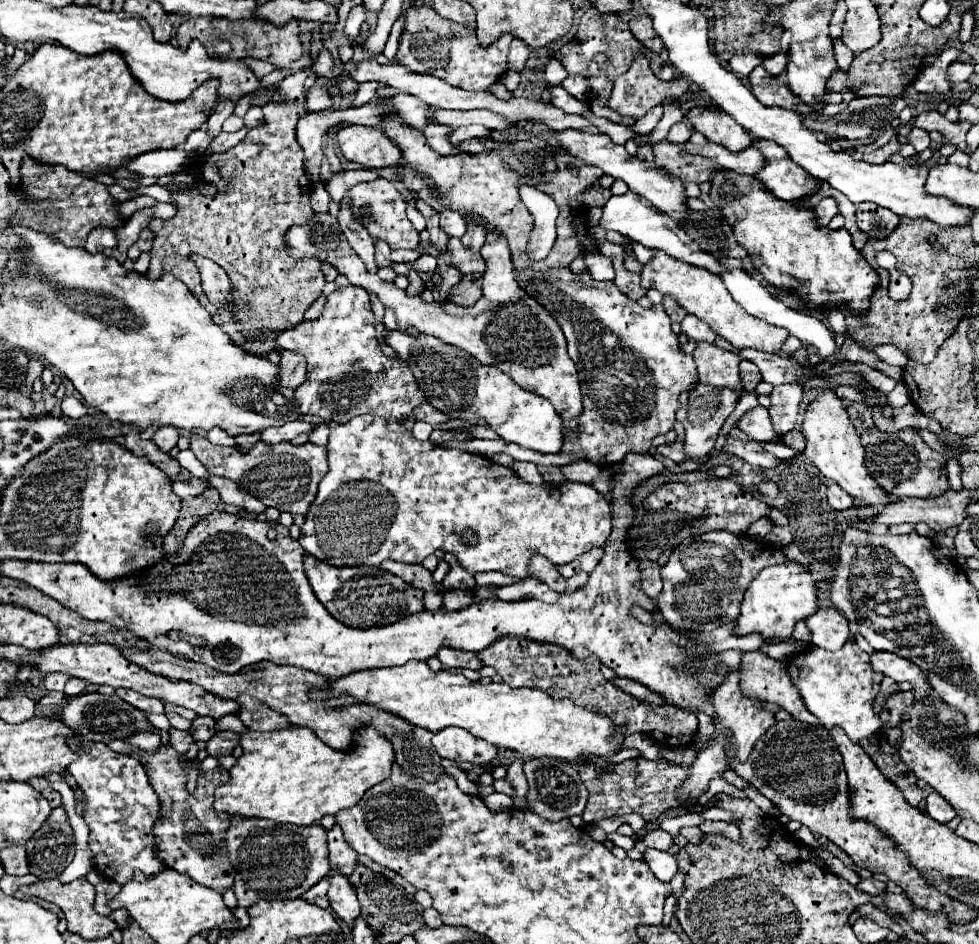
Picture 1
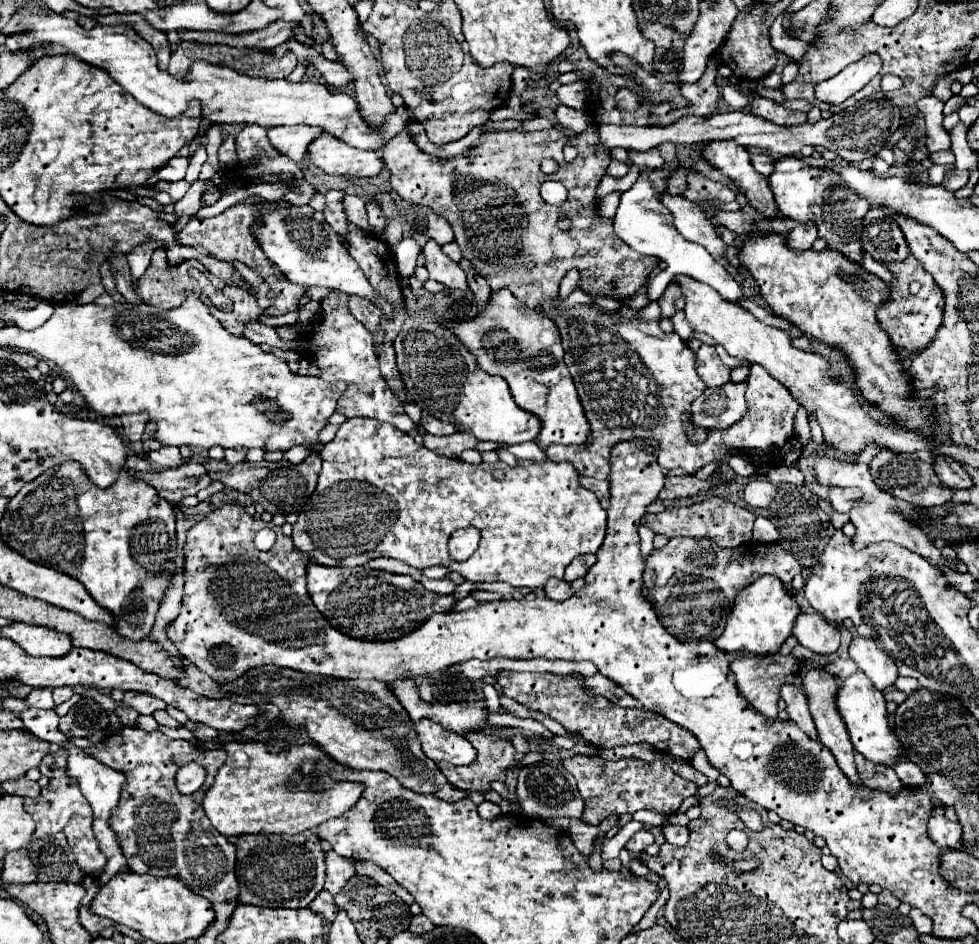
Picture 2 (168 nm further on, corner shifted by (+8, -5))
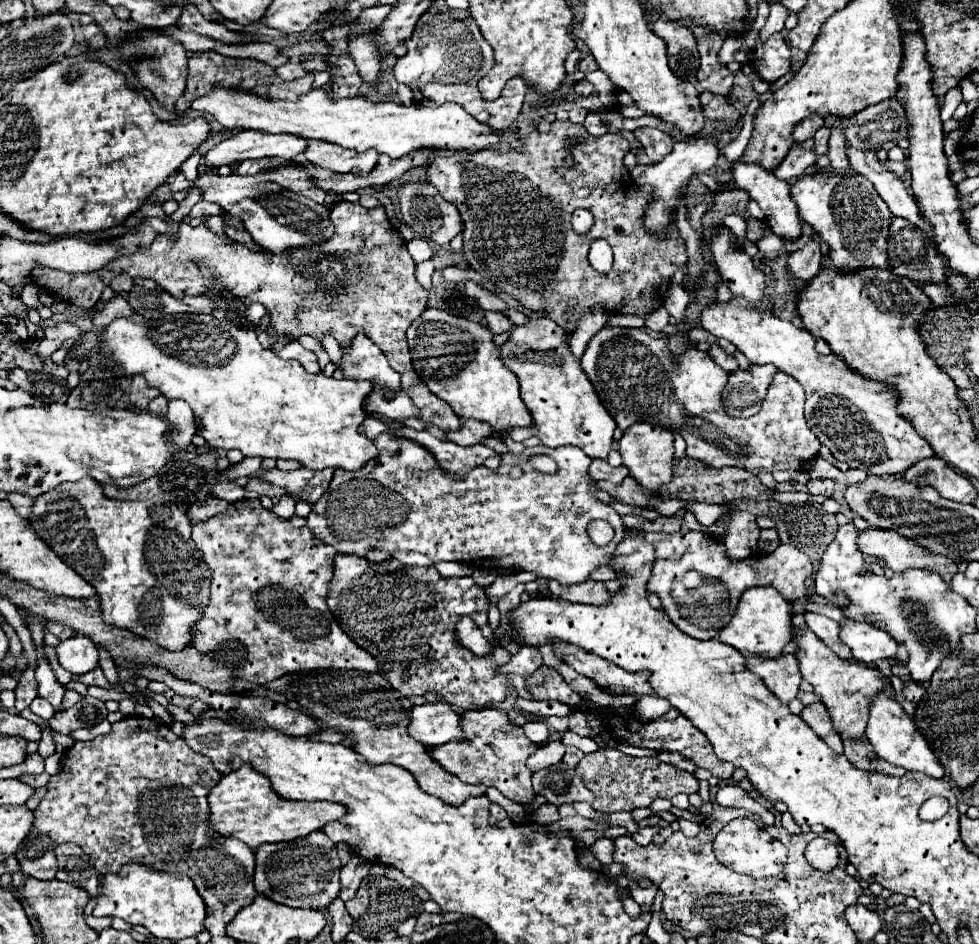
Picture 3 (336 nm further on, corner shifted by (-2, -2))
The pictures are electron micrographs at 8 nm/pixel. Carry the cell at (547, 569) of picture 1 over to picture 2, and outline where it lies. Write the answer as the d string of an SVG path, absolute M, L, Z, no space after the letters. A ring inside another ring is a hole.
M551 578L543 590L551 600L567 600L573 596L571 584L565 580L557 580L557 578Z

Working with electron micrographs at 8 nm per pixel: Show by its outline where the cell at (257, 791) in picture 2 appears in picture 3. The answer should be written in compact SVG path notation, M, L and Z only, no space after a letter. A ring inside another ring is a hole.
M243 763L241 769L221 777L221 781L209 791L209 807L213 829L223 837L241 839L253 851L261 843L279 843L305 837L311 831L323 829L323 825L337 821L347 813L347 807L341 803L283 799L273 791L271 781L255 771L249 763Z

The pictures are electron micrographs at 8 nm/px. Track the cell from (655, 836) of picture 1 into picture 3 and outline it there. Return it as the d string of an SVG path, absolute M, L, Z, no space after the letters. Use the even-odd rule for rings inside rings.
M641 827L637 833L633 833L631 837L635 839L637 845L649 845L653 841L653 835L657 833L657 827Z

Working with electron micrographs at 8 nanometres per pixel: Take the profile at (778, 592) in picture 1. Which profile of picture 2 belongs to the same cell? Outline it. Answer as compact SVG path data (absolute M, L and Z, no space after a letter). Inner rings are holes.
M761 576L739 596L725 624L725 632L715 640L723 652L745 652L745 654L777 654L783 642L791 636L793 622L799 616L799 606L793 596L787 596L783 584L775 576Z

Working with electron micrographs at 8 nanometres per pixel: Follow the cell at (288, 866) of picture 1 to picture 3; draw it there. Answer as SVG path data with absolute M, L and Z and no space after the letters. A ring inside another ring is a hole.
M313 831L307 837L289 843L261 845L255 853L255 889L267 899L301 909L325 909L339 893L339 869L341 861L335 851L335 843L323 833Z

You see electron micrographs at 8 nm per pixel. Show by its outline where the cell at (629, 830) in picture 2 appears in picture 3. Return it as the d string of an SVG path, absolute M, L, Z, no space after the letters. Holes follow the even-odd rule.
M607 837L597 839L597 841L591 845L591 851L595 853L595 857L597 857L603 865L611 865L611 863L613 863L613 841L611 841L611 839L607 839Z

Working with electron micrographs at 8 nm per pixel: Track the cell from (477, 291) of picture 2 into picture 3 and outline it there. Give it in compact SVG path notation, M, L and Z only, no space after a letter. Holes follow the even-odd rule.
M485 311L485 321L493 333L505 333L513 325L503 311Z

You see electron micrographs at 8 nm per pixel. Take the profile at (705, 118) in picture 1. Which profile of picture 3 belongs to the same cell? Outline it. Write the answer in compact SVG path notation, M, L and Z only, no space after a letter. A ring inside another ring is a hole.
M735 161L735 163L731 163L731 173L733 173L733 183L739 189L747 191L749 197L759 203L773 233L777 233L783 239L797 239L801 235L801 221L797 215L797 207L793 205L793 199L789 197L789 183L787 181L777 179L771 171L761 169L761 165L757 165L757 163Z

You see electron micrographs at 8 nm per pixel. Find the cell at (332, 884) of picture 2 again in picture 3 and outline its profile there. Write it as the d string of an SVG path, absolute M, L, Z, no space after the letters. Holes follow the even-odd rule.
M351 857L351 861L347 865L341 867L341 891L339 897L343 901L351 899L355 895L355 891L359 889L359 883L363 881L363 877L369 875L371 863L359 857Z

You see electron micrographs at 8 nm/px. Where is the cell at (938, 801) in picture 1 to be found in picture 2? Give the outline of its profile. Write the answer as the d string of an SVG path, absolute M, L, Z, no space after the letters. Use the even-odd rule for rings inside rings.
M937 806L929 818L929 834L933 838L933 842L941 848L941 850L959 850L963 848L963 840L961 840L961 826L957 822L951 822L943 816L943 808Z

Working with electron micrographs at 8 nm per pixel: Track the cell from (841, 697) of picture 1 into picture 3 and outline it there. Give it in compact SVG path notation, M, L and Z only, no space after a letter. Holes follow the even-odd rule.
M879 691L871 699L869 723L867 723L867 739L871 741L875 753L881 759L885 759L887 763L891 763L891 765L903 767L907 771L919 771L919 773L925 773L925 775L935 777L935 779L941 779L945 775L945 771L941 769L935 753L929 749L929 743L917 731L917 727L911 721L911 717L903 711L903 707L897 701L889 699L883 691Z

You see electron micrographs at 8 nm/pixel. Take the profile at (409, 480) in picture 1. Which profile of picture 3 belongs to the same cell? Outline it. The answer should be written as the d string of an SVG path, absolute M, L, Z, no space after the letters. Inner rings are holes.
M381 433L373 439L373 443L379 449L379 455L365 463L359 471L335 469L329 489L313 505L307 517L307 525L313 535L325 545L335 547L339 555L365 557L371 549L381 549L387 553L419 551L431 561L461 561L489 571L517 569L543 579L555 579L559 583L571 585L587 581L593 569L609 565L613 549L623 539L623 519L611 505L601 503L595 497L597 487L593 477L589 475L591 459L577 447L551 449L545 445L537 445L525 449L521 455L505 453L501 455L501 465L497 471L489 471L487 467L479 465L461 479L453 479L455 473L445 471L427 447L411 439ZM537 453L555 459L557 471L553 475L541 473L527 463L527 459ZM513 465L523 467L523 477L509 477L509 469ZM593 519L603 519L615 529L615 537L605 547L597 547L587 535L587 525Z

